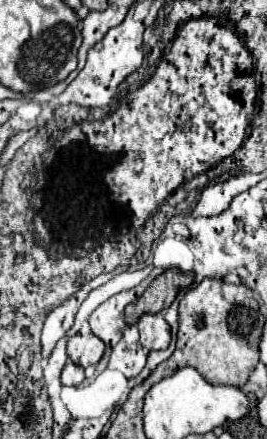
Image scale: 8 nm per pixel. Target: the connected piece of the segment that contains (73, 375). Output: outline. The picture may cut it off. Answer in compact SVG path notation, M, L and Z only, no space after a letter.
M69 361L61 373L61 381L63 385L79 385L83 383L85 379L85 373L83 373L83 367L81 365L75 365L73 361Z

